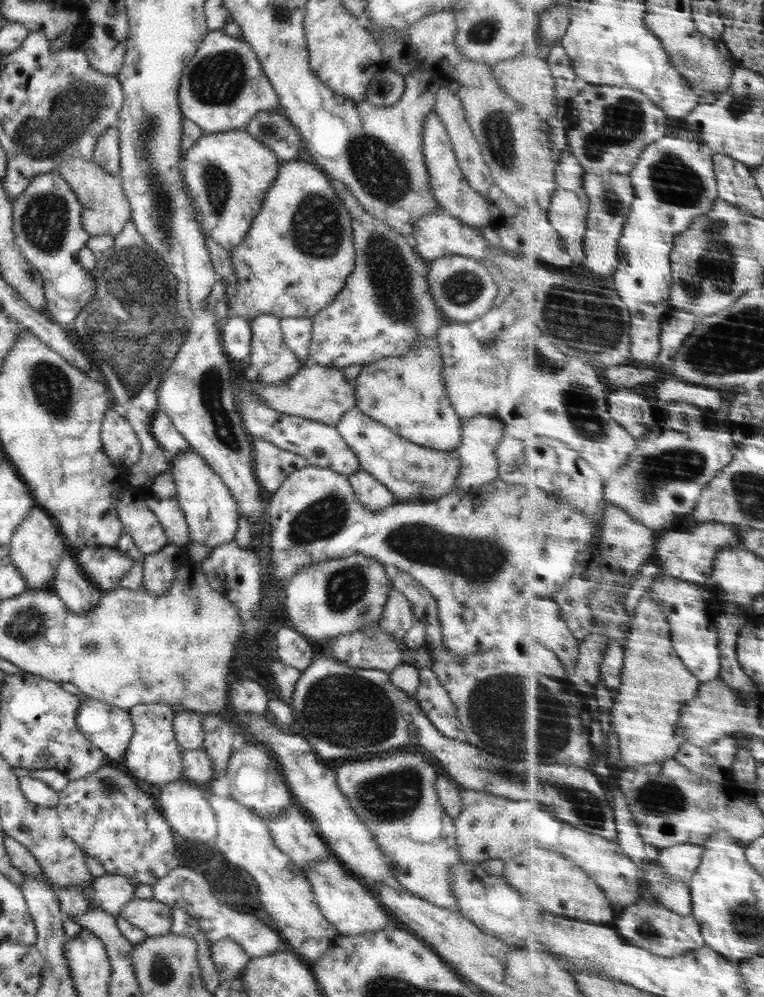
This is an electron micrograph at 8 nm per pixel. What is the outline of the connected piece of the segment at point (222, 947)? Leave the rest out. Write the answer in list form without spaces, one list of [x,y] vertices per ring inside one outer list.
[[[223,938],[211,943],[210,952],[213,962],[221,972],[221,980],[240,976],[241,970],[251,959],[251,956],[248,956],[231,938]]]

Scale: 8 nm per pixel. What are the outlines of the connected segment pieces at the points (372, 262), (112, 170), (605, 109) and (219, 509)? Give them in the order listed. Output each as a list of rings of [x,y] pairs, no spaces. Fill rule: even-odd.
[[[328,177],[332,188],[351,216],[355,261],[344,288],[340,289],[327,307],[311,318],[313,325],[309,355],[316,364],[336,369],[356,364],[372,364],[387,356],[400,356],[419,344],[418,340],[437,336],[438,329],[446,321],[429,291],[427,281],[429,262],[423,259],[399,232],[390,228],[383,220],[372,216],[372,213],[366,212],[343,182]]]
[[[116,127],[107,128],[98,136],[93,148],[92,162],[102,167],[107,173],[119,176],[120,154],[119,154],[119,132]]]
[[[588,83],[572,102],[566,122],[569,145],[588,173],[630,174],[646,146],[666,138],[670,130],[670,116],[665,108],[637,88]]]
[[[194,449],[178,453],[171,460],[171,475],[176,485],[180,509],[189,528],[190,542],[213,549],[234,541],[234,534],[238,529],[238,504],[232,498],[227,484],[224,484],[221,476],[208,466],[202,456]]]

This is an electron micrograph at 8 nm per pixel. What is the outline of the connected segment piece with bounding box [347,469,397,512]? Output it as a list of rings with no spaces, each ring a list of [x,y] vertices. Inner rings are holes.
[[[360,469],[347,477],[356,499],[366,510],[378,512],[378,510],[384,510],[384,508],[388,508],[397,502],[395,496],[390,492],[391,490],[388,490],[384,484],[368,472]]]

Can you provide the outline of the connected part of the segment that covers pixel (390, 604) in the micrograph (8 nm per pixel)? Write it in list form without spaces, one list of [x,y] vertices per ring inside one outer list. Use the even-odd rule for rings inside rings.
[[[392,586],[392,589],[388,591],[388,598],[380,620],[377,622],[378,627],[381,626],[381,630],[392,634],[392,637],[400,641],[406,631],[416,624],[412,609],[411,602]]]

